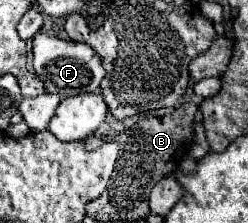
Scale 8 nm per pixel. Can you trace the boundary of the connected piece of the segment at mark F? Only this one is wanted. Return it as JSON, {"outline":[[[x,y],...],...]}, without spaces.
{"outline":[[[38,33],[34,37],[34,71],[46,85],[46,91],[58,93],[60,97],[80,95],[80,93],[96,93],[100,81],[104,79],[106,71],[102,67],[100,55],[86,43],[64,41],[56,35]]]}

